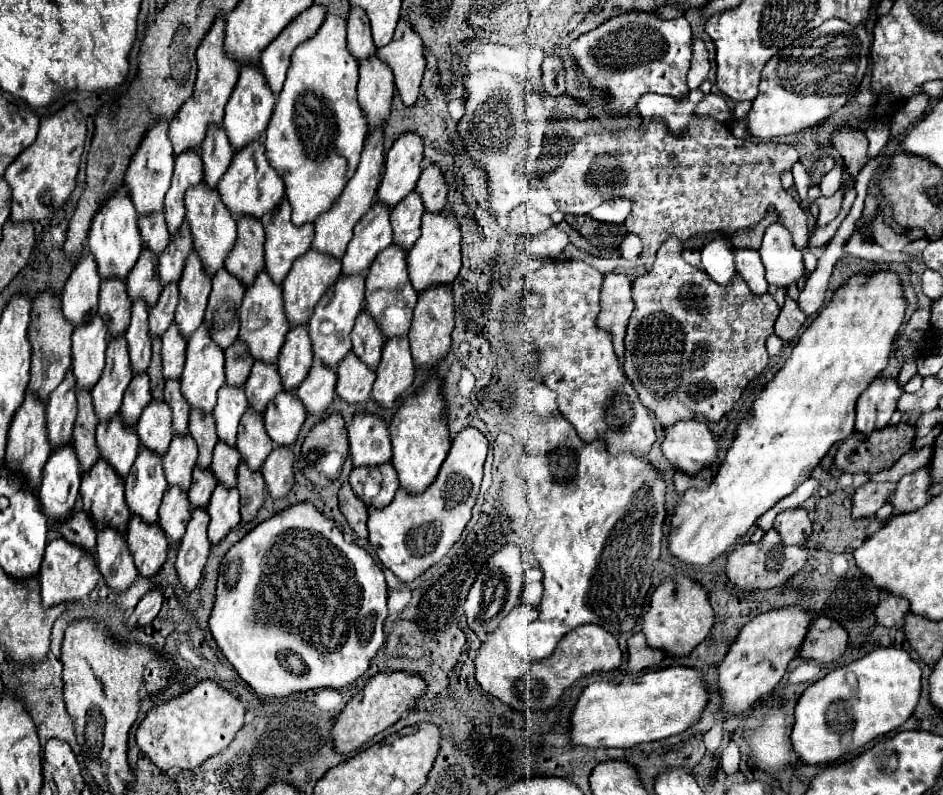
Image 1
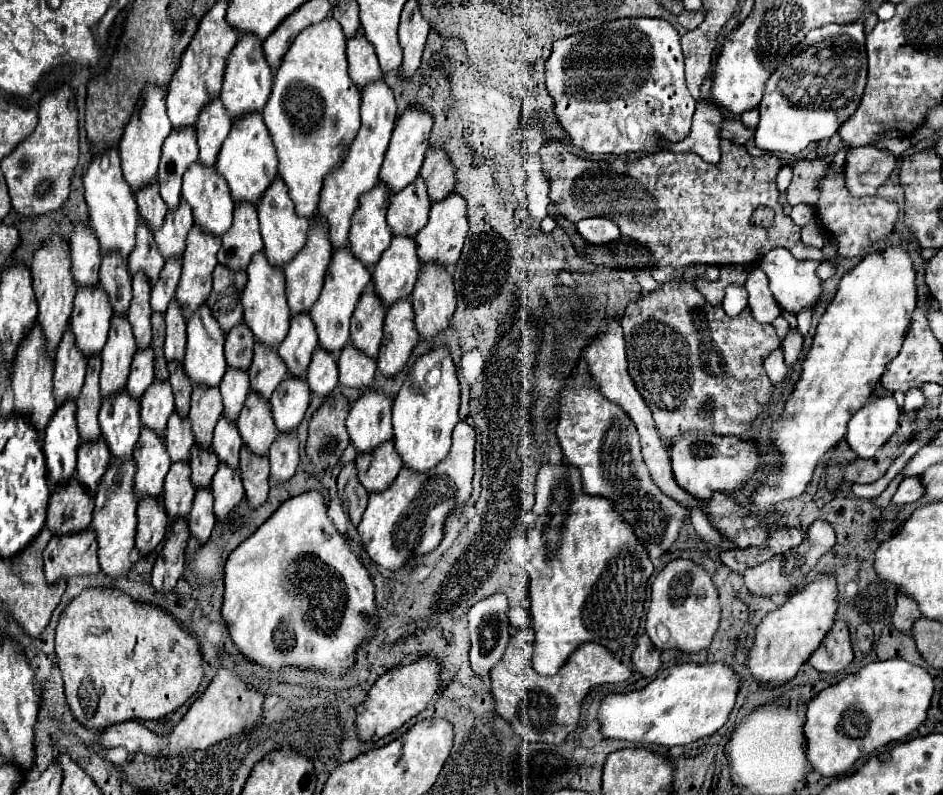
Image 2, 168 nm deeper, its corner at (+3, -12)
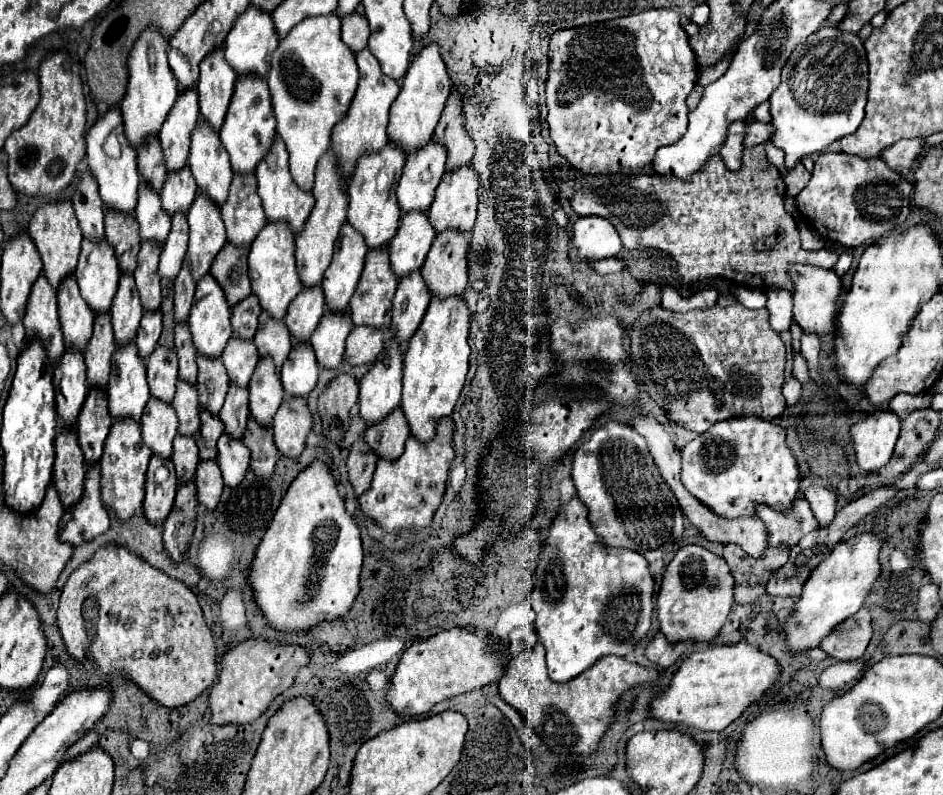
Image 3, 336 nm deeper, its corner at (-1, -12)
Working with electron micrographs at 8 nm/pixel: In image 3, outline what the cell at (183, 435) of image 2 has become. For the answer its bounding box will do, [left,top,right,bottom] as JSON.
[173,379,199,435]

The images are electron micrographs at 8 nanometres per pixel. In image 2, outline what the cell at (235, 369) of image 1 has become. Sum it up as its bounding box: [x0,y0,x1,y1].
[225,323,253,371]

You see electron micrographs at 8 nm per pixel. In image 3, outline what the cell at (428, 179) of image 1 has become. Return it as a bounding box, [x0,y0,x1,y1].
[435,89,473,171]

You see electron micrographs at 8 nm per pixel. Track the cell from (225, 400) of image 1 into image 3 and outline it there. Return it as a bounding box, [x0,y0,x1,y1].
[221,335,259,387]

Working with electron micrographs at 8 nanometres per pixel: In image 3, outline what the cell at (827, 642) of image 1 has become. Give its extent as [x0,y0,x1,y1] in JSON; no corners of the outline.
[821,607,871,661]

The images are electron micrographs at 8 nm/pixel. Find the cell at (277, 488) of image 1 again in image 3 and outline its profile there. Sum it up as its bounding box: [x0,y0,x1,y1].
[273,397,313,457]

